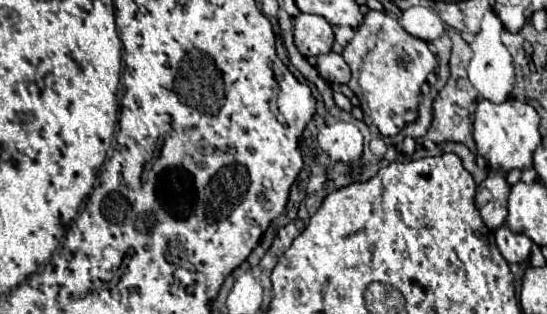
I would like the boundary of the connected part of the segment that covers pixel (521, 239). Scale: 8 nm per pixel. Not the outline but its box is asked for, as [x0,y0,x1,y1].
[495,227,531,263]

